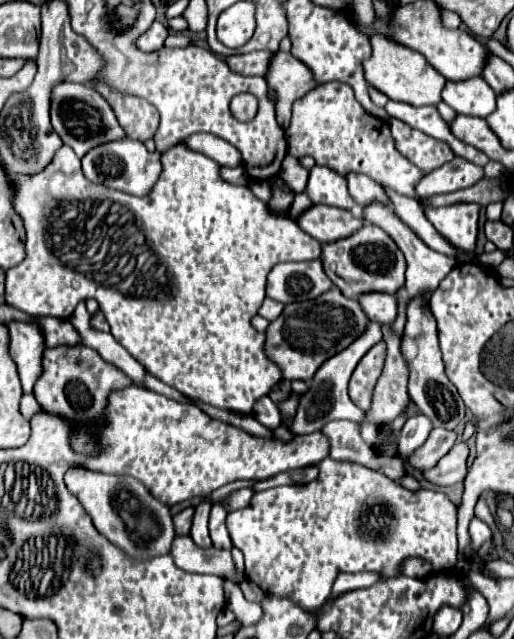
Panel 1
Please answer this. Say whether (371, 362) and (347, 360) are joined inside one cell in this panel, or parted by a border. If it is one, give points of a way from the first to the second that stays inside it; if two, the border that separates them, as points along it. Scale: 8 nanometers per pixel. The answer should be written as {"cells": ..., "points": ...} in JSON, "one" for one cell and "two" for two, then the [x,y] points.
{"cells":"two","points":[[365,412],[350,399],[349,382],[360,359],[376,343],[383,340]]}

